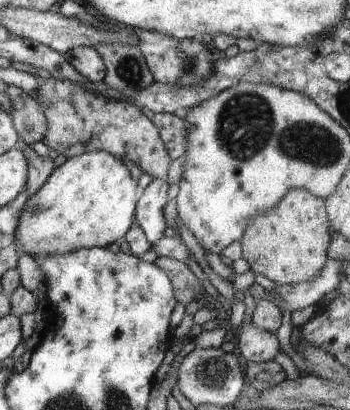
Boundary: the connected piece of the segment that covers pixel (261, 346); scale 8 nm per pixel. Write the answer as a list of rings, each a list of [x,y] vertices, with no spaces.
[[[252,323],[239,327],[237,339],[239,351],[248,362],[273,361],[280,351],[276,334],[262,330]]]

